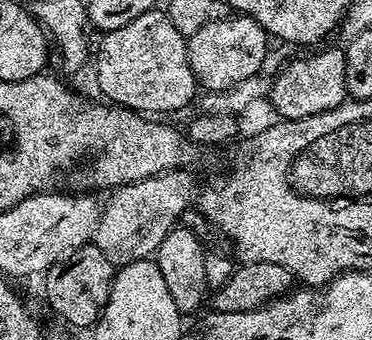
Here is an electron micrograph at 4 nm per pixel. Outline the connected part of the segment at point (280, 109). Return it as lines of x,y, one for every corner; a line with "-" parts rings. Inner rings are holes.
340,45
330,50
321,50
318,54
309,54
306,58
297,58
289,62
267,90
267,99
277,109
276,117
281,120
306,118
319,112
327,112
346,101
347,64
345,51

